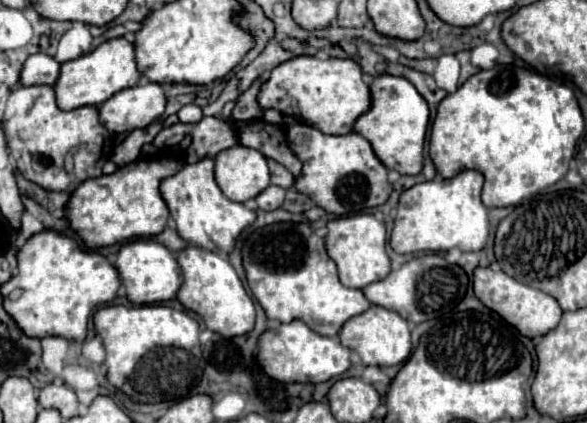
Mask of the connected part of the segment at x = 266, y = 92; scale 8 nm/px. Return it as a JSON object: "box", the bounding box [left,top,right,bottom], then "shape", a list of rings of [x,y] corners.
{"box":[256,56,370,136],"shape":[[[296,56],[270,72],[268,80],[260,86],[256,100],[262,110],[274,108],[280,114],[296,120],[300,110],[300,116],[308,126],[314,126],[324,134],[340,136],[352,132],[356,118],[370,108],[370,88],[362,80],[362,68],[354,60]]]}

